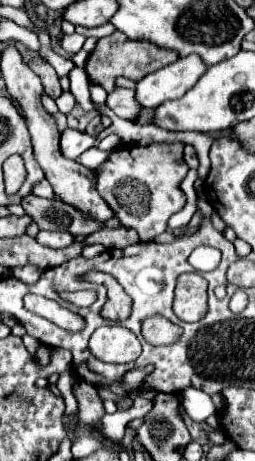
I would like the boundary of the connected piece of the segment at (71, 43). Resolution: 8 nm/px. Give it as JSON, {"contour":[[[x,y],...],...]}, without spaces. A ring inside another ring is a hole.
{"contour":[[[78,33],[64,35],[61,46],[65,52],[69,52],[69,54],[77,54],[77,52],[82,49],[85,40],[86,37]]]}

